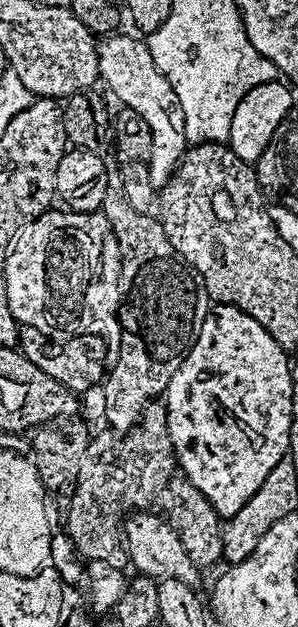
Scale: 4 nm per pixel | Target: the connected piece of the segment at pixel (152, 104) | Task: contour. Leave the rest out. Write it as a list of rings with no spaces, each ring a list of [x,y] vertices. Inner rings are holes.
[[[137,35],[119,36],[106,36],[97,46],[99,77],[103,85],[105,81],[106,87],[122,101],[120,104],[124,108],[137,112],[151,127],[152,154],[148,166],[151,171],[151,183],[160,191],[187,152],[183,111],[179,107],[171,83],[161,74],[159,67],[155,67],[155,59],[151,59],[148,44]]]

